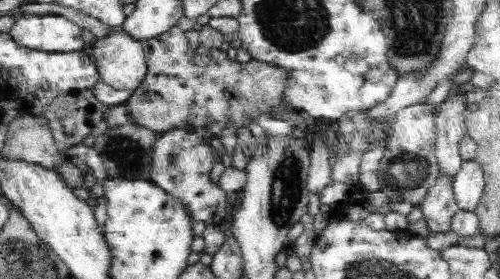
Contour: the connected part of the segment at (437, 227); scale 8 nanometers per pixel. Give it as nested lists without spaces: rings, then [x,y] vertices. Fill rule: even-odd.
[[[439,173],[437,181],[421,202],[423,219],[429,231],[446,232],[451,230],[452,216],[459,210],[457,206],[453,182],[450,177]]]

